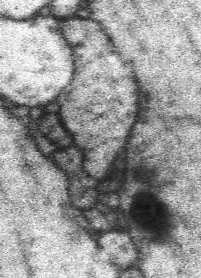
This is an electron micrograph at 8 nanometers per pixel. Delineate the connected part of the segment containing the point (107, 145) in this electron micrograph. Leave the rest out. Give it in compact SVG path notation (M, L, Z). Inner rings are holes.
M66 18L60 22L62 24L62 32L70 44L70 48L74 50L74 62L76 62L76 72L74 78L70 82L70 86L58 96L60 102L60 116L62 122L66 126L68 132L72 132L74 142L84 150L83 170L92 178L102 184L105 183L106 174L116 158L116 154L126 148L130 130L136 122L136 114L138 114L138 84L134 80L132 74L132 64L124 62L122 56L112 48L112 40L108 40L106 32L100 30L100 24L96 24L94 20L86 20L86 18Z

